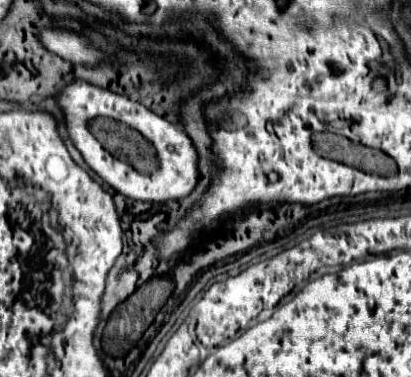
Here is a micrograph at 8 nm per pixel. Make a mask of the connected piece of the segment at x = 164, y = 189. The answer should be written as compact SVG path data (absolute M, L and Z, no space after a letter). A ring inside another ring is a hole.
M74 81L68 87L64 87L64 91L60 93L58 99L66 113L68 131L72 135L78 151L82 153L84 161L118 193L122 193L130 199L136 199L136 201L166 203L170 199L178 201L178 199L188 197L194 191L194 187L198 185L198 151L196 151L192 139L188 137L188 133L184 129L180 129L178 125L162 119L160 115L152 113L138 101L132 101L124 95L116 95L112 91L88 85L84 81ZM94 117L112 117L112 119L130 123L130 127L142 131L142 135L146 135L158 151L160 169L156 171L156 175L142 175L142 173L134 171L132 167L126 167L126 163L114 159L114 155L110 155L88 129L88 125Z

